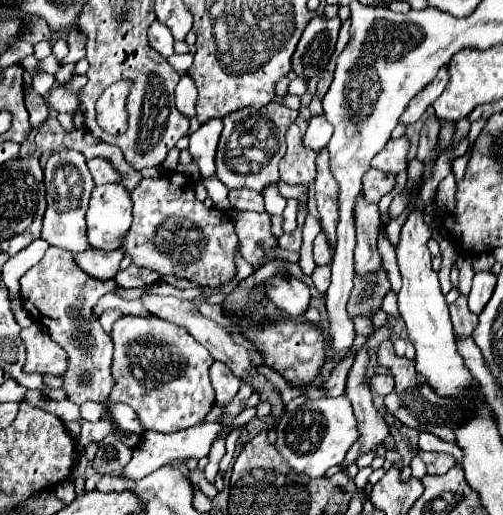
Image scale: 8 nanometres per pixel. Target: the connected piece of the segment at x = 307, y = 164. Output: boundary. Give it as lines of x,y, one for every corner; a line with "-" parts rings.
297,124
287,128
287,152
279,162
280,180
291,186
309,186
315,180
315,152
301,146
301,132

